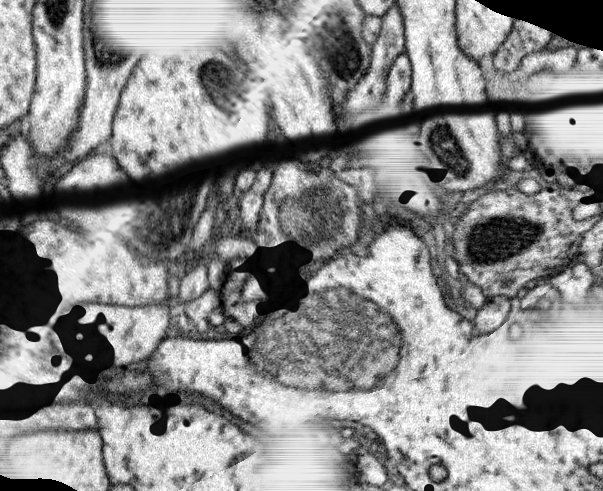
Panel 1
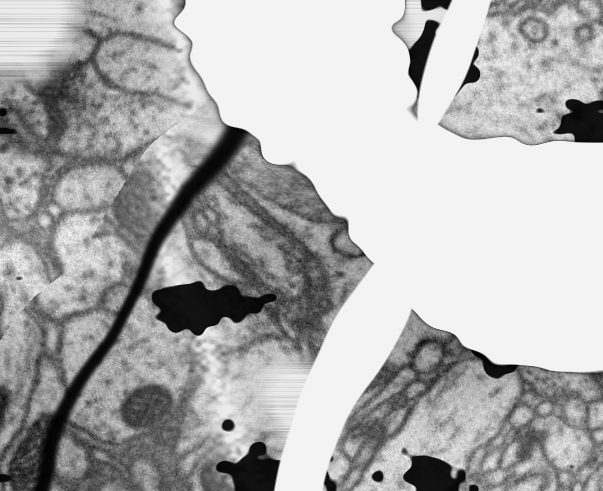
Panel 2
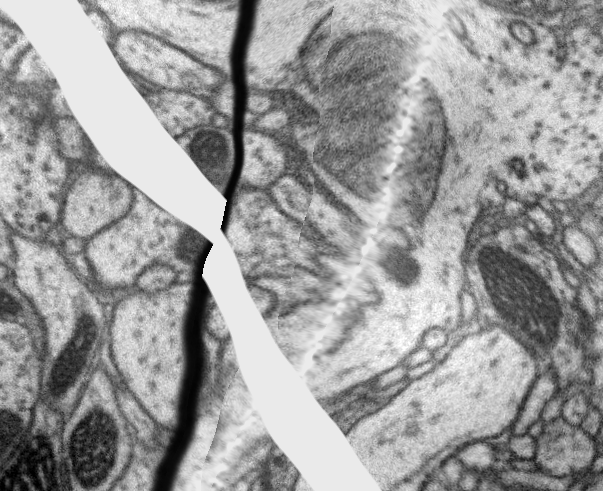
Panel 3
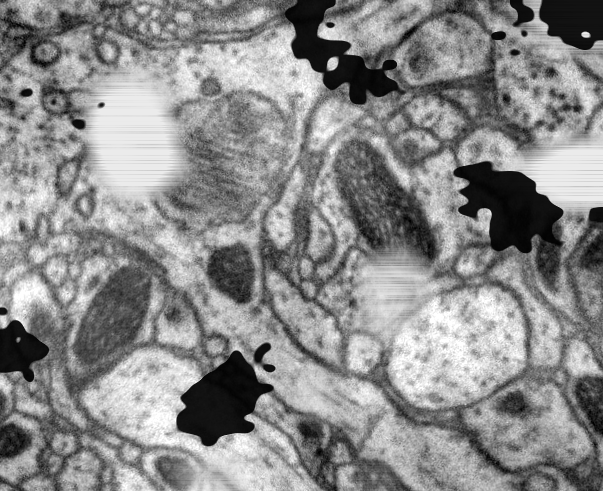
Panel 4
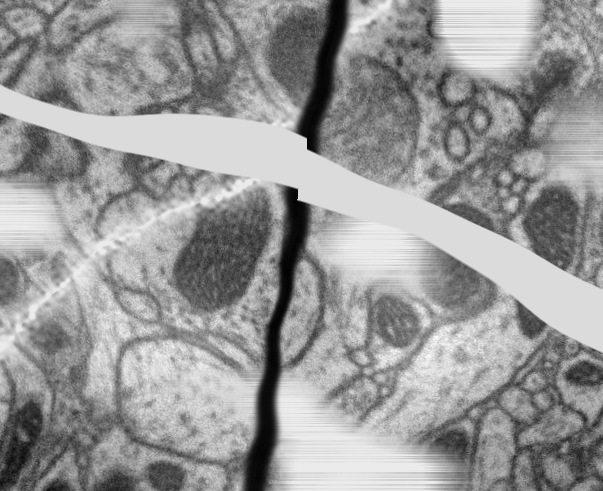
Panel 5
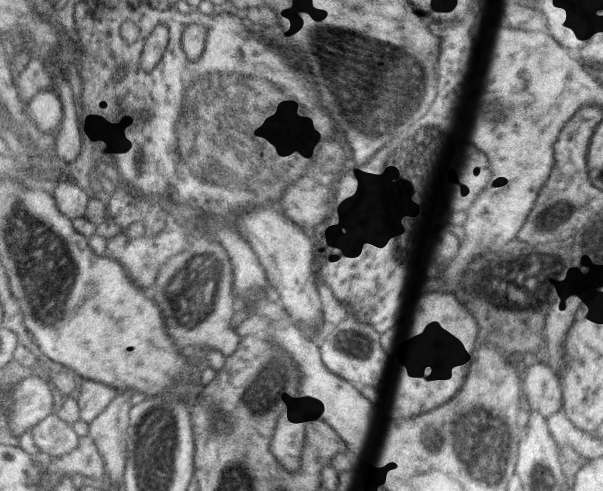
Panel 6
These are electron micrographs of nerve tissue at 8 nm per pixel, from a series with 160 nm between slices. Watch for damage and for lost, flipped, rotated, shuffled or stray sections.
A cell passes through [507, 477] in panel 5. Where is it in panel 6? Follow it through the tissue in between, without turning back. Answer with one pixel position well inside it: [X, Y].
[109, 429]

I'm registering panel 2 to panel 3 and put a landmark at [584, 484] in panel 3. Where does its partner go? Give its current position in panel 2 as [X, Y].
[584, 474]

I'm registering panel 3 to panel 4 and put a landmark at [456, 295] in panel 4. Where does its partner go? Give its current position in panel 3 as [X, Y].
[176, 297]

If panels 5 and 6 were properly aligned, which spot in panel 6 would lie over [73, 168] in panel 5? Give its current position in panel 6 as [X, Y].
[526, 123]

